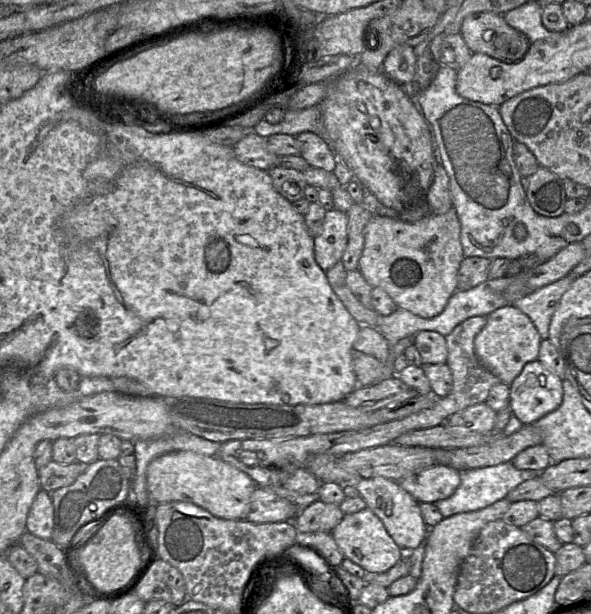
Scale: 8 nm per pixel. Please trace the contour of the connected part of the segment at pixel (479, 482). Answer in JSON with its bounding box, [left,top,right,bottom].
[435,462,542,518]

